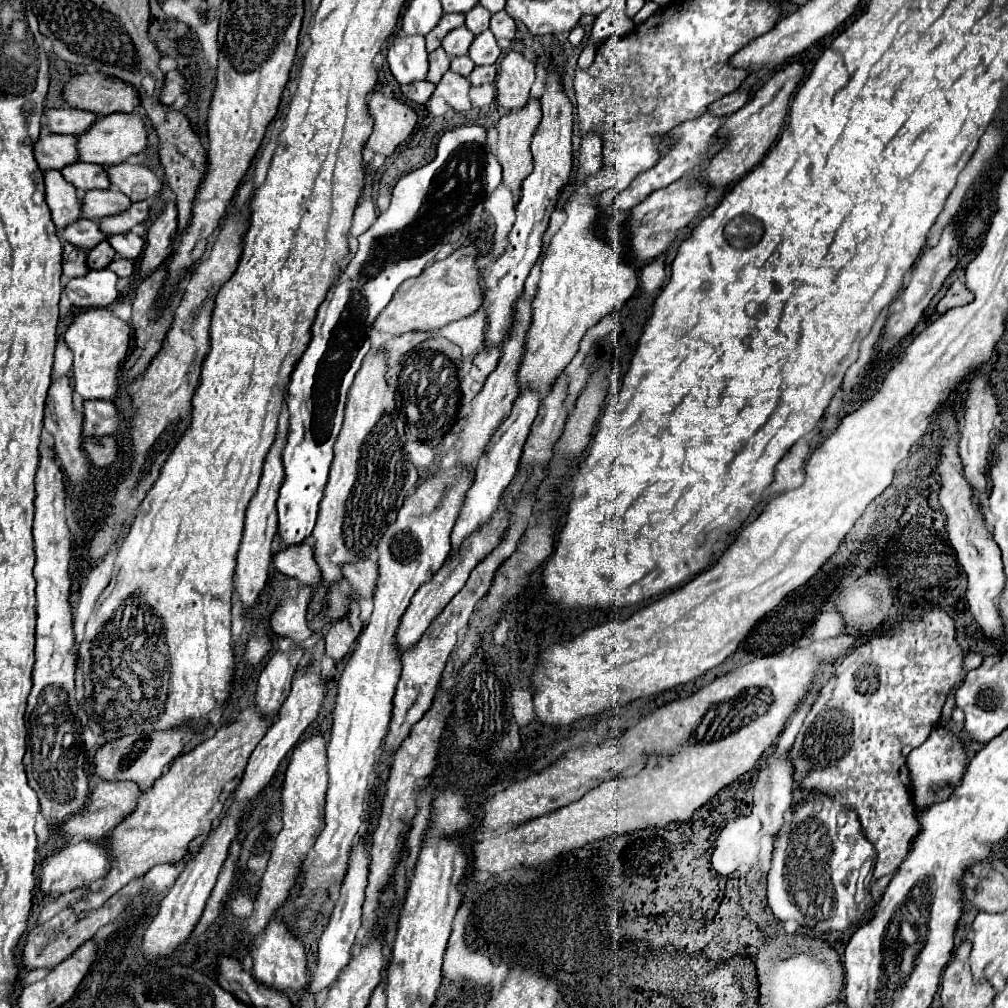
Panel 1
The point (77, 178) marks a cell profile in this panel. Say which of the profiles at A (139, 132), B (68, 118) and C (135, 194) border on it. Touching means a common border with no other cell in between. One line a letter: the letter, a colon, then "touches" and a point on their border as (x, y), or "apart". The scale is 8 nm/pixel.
A: touches (91, 163)
B: apart
C: touches (107, 176)

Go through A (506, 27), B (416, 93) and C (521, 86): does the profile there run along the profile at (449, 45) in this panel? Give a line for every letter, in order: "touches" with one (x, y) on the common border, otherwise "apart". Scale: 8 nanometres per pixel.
A: apart
B: apart
C: apart

